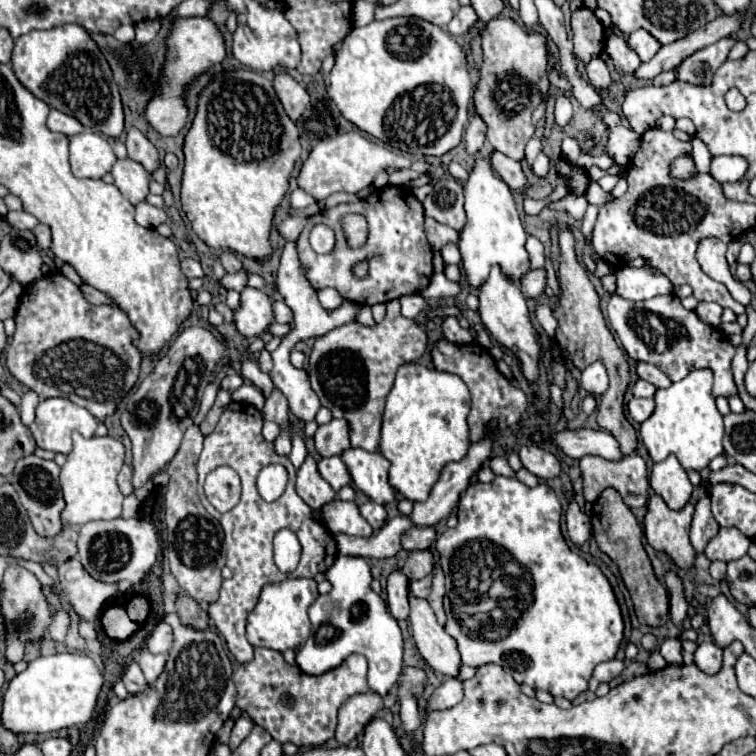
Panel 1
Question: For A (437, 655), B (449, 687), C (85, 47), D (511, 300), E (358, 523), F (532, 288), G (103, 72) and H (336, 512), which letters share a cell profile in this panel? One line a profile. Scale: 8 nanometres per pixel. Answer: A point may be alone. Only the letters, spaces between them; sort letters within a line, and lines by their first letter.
A
B
C G
D
E H
F

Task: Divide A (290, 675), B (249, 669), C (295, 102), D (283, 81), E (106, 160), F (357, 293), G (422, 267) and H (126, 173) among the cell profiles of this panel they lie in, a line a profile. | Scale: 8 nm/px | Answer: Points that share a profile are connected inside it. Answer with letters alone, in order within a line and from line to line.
A B
C D
E
F G
H

